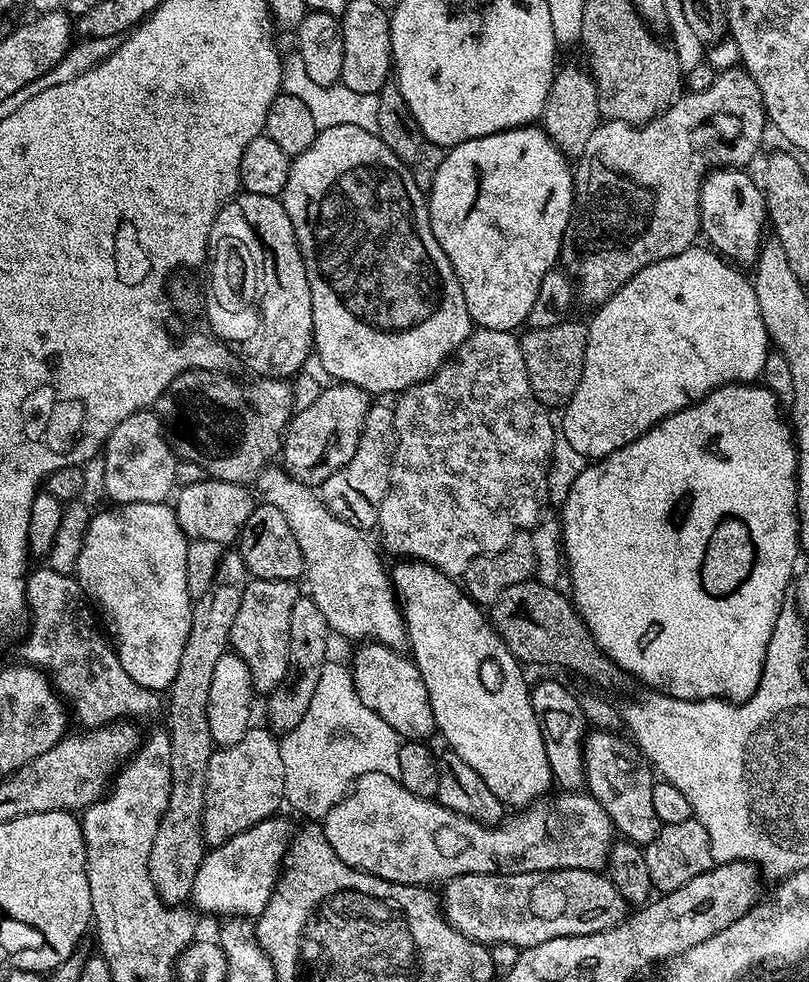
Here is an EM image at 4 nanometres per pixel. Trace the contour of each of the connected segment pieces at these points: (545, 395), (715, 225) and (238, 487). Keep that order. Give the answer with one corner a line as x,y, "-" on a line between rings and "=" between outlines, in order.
569,318
558,326
528,328
525,333
520,336
520,345
534,398
538,398
538,402
542,402
549,410
563,409
564,405
570,402
574,390
578,390
578,382
582,382
588,341
587,323
579,324
575,318
=
721,168
719,170
709,171
708,175
704,178
704,184
700,187
700,231
702,233
703,239
708,239
707,243
711,245
713,249
719,255
723,256
725,260
731,262
736,266
744,266
740,264
748,264
748,266
755,265
758,254
760,253
760,245
765,239
766,233
764,233
764,228
766,232
766,209
764,207
764,194
759,183
756,184
747,176
747,171
744,170
733,170
731,168
=
211,478
185,484
174,496
178,522
189,537
218,542
225,546
231,545
231,540
233,543
246,526
246,518
250,518
254,507
254,499
252,500
248,491
249,489
243,484
222,482

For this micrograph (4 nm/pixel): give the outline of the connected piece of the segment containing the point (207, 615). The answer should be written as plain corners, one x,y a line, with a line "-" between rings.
225,551
218,566
217,583
206,590
206,594
195,597
190,618
190,634
186,638
186,646
182,646
182,658
178,662
178,674
174,674
174,682
166,689
168,696
168,725
166,731
170,738
170,770
172,785
170,786
170,802
166,802
166,810
162,814
162,822
158,822
158,834
154,834
154,846
150,846
150,878
158,890
164,903
169,906
181,905
192,895
194,878
198,878
198,866
202,866
206,855
204,831
202,830
202,814
204,813
204,794
206,788
206,766
214,751
210,722
208,721
208,703
210,702
210,681
214,679
214,666
222,654
230,648
230,630
234,626
234,618
238,618
238,606
242,606
243,587
228,580
249,579
248,567
242,562
239,551

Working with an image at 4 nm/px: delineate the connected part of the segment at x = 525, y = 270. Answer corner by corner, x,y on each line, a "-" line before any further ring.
525,126
511,128
498,134
490,134
482,138
467,140
447,149
444,153
442,166
438,166
438,174
434,174
434,186
427,193
428,217
434,230
434,238
438,238
438,246
450,258
450,266
454,266
454,274
462,286
462,294
466,298
466,310
470,314
476,328
489,328
503,332
516,332
519,324
523,325
530,314
530,306
534,306
534,298
538,298
538,286
546,274
557,267
560,258
560,243
562,234
568,225
572,213
572,193
574,191
574,168
569,157
563,156
557,150
556,144
540,126

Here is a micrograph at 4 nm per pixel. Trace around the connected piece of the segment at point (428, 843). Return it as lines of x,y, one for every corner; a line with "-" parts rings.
362,774
351,785
350,791
352,793
341,795
340,801
331,808
328,813
332,818
323,818
323,820
330,820
332,824
322,824
324,830
324,837
326,842
330,842
330,846
334,850
334,854
338,854
338,858
342,858
342,862
346,862
350,866
360,868
364,872
374,874
383,880
389,880
395,884
415,884
417,886
432,886
435,880
440,882
450,881
460,875
480,874
486,875
488,873
500,873
502,875
522,874
528,871
550,871
553,868
577,868
578,870
600,872
601,869
607,865
608,851
611,850
614,843
614,829
612,827
612,820
606,814
606,810
602,810
602,806
595,798
587,791
580,790
564,790
553,798
549,804
545,802
537,802
523,810
517,811
516,816
505,819
502,826
485,826
478,823
476,820
470,820
458,814
454,810
450,810
446,806
442,806
436,800
423,800
414,794
410,794
410,790
406,790
406,786
400,784
399,779
395,776
387,776
386,774

